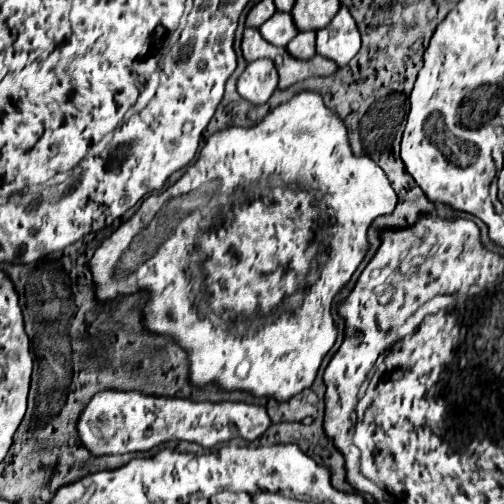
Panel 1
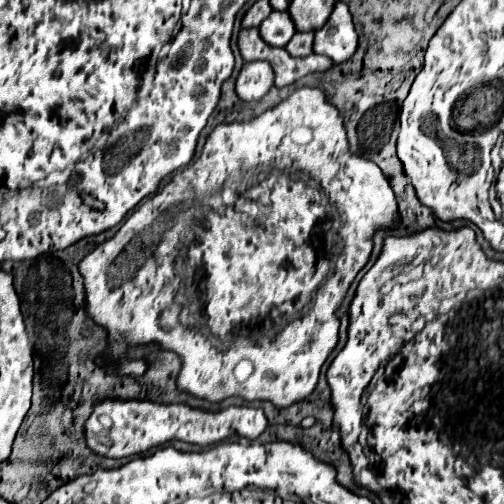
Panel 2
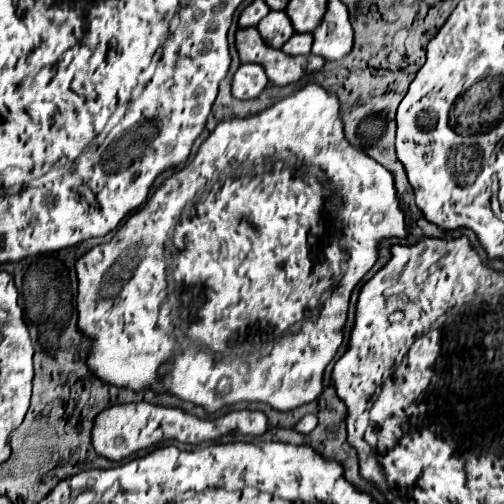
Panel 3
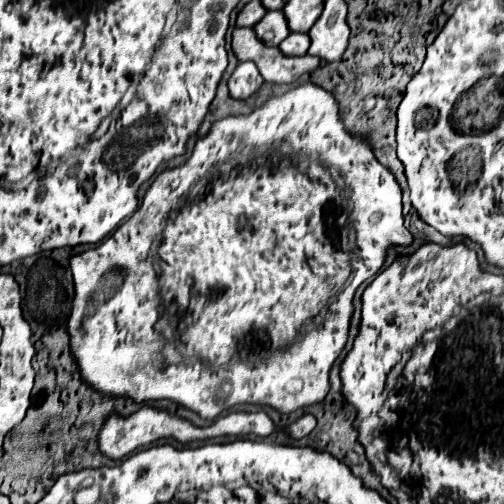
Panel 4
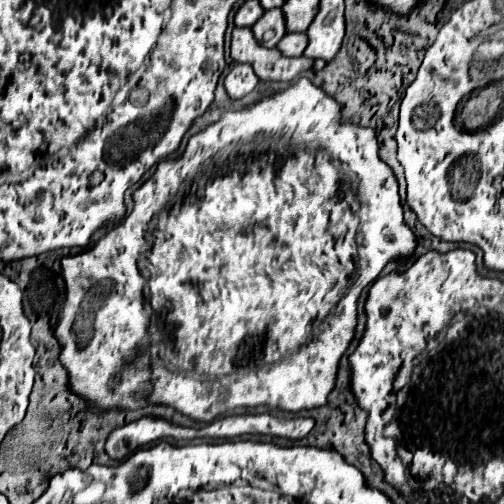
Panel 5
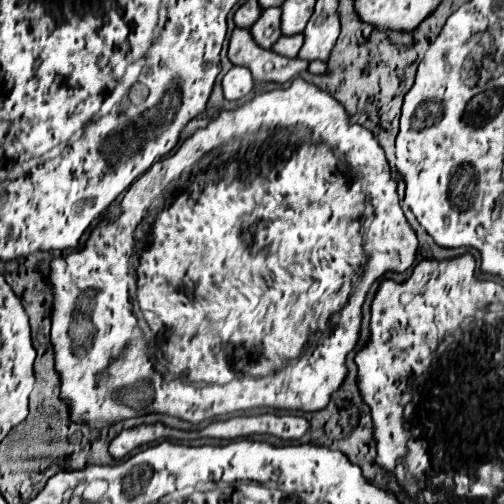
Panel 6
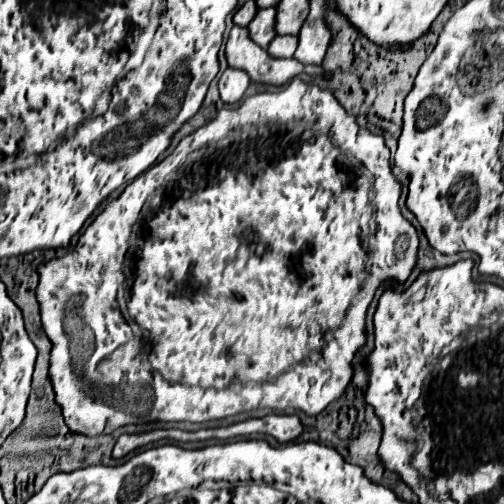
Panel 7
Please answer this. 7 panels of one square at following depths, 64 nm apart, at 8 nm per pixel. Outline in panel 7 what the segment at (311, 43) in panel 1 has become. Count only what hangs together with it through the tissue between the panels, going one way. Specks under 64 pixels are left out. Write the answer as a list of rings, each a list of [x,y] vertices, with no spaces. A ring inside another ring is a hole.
[[[276,36],[268,46],[268,52],[276,58],[292,58],[298,48],[298,36]]]

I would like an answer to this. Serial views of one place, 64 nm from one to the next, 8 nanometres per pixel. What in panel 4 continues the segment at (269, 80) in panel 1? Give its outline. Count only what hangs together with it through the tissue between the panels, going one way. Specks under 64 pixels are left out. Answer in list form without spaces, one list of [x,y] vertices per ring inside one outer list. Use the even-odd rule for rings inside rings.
[[[242,62],[238,64],[238,68],[234,70],[234,74],[228,80],[228,88],[230,88],[230,96],[232,98],[250,98],[254,92],[260,90],[260,86],[264,84],[262,74],[258,72],[256,64],[252,62]]]

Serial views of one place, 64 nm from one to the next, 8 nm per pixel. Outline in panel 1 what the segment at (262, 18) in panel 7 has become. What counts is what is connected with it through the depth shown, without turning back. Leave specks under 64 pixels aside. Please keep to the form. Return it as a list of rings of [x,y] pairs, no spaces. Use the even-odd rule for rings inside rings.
[[[276,12],[268,22],[262,24],[260,34],[274,46],[286,46],[296,34],[298,28],[294,24],[294,18],[286,12]]]

